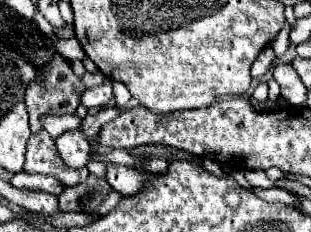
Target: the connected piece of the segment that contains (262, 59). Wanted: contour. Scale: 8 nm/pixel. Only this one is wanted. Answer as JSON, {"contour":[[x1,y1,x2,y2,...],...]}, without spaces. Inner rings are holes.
{"contour":[[267,46,267,48,257,56,257,60,253,62,253,66,251,66,251,76,253,76,253,78,263,76,267,70,271,70,271,68,273,68,275,60,277,60,275,50,273,50,271,46]]}

